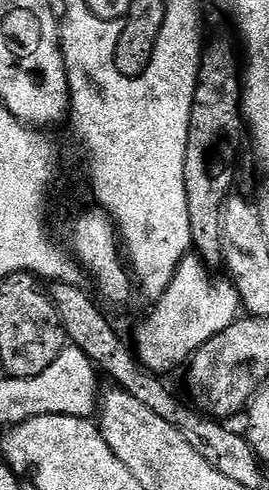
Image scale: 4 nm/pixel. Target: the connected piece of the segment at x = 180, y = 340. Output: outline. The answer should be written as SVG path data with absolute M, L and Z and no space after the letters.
M189 255L182 259L170 287L155 302L152 314L136 333L140 344L138 360L148 372L165 375L171 369L187 362L214 335L226 331L241 316L242 306L235 285L227 276L217 275L199 257Z

